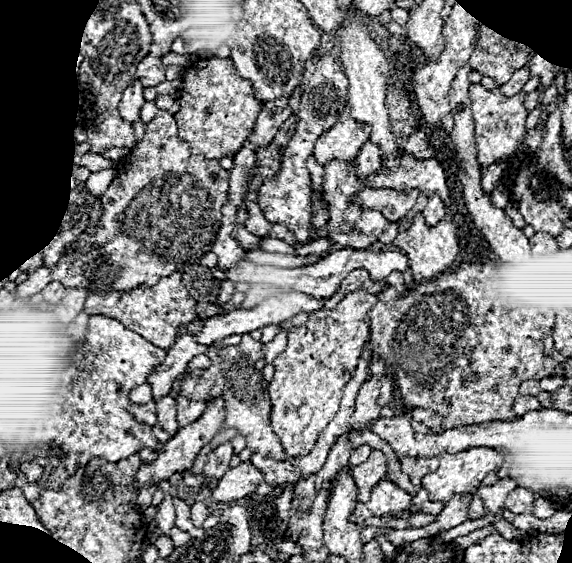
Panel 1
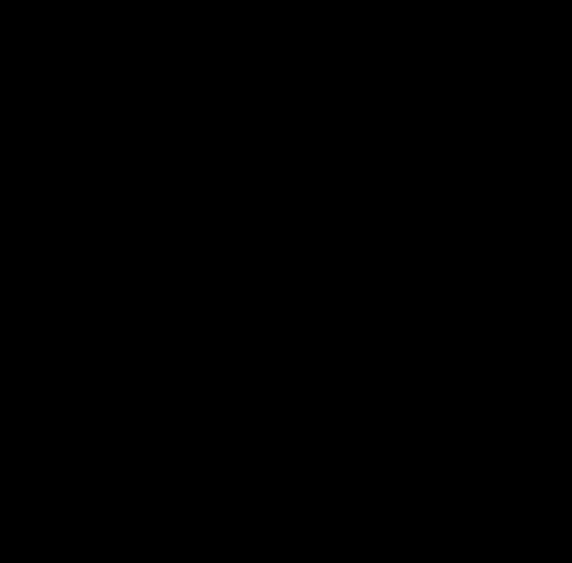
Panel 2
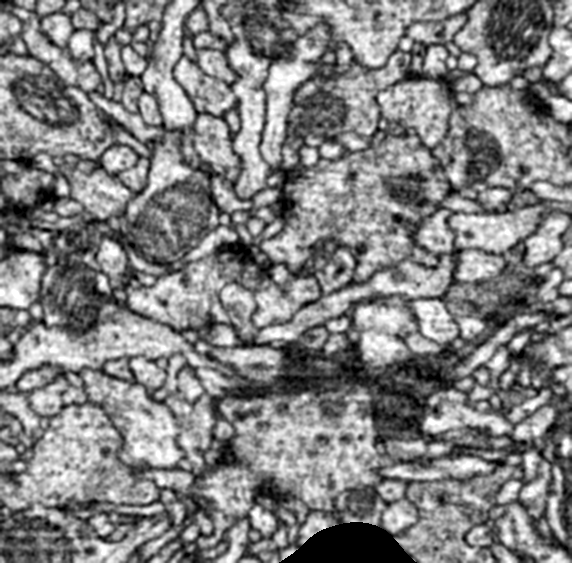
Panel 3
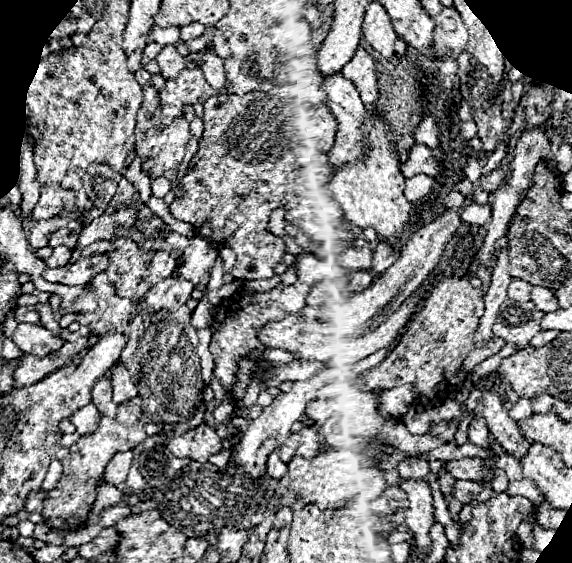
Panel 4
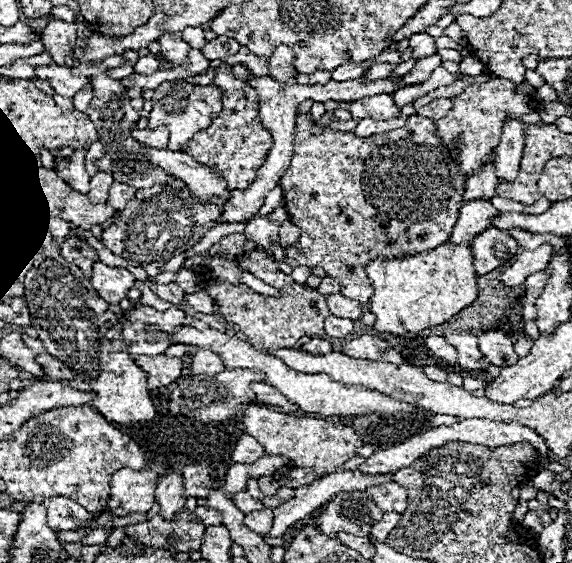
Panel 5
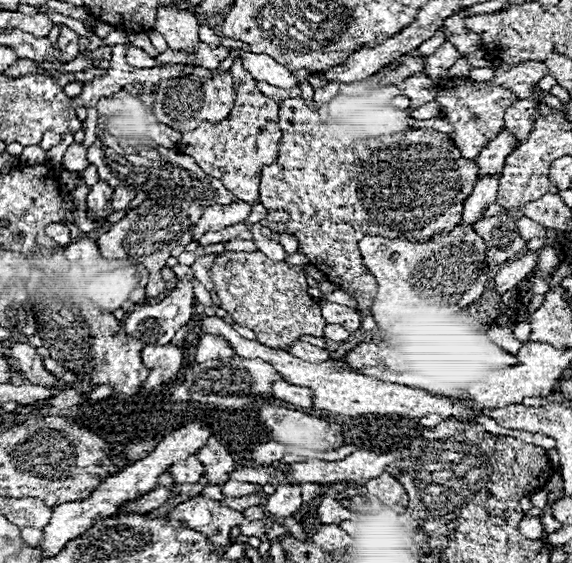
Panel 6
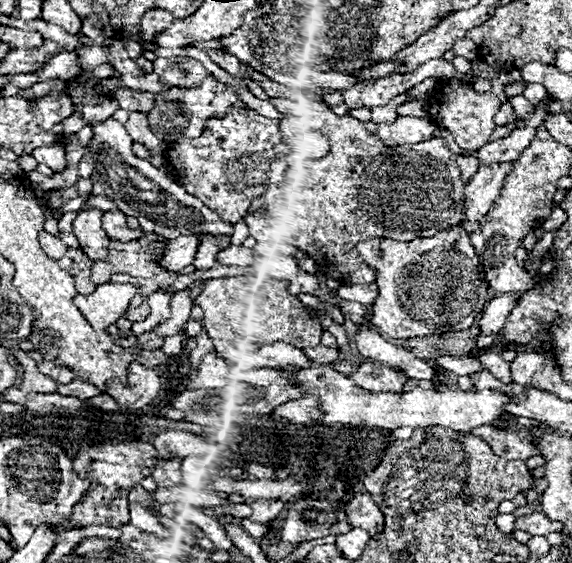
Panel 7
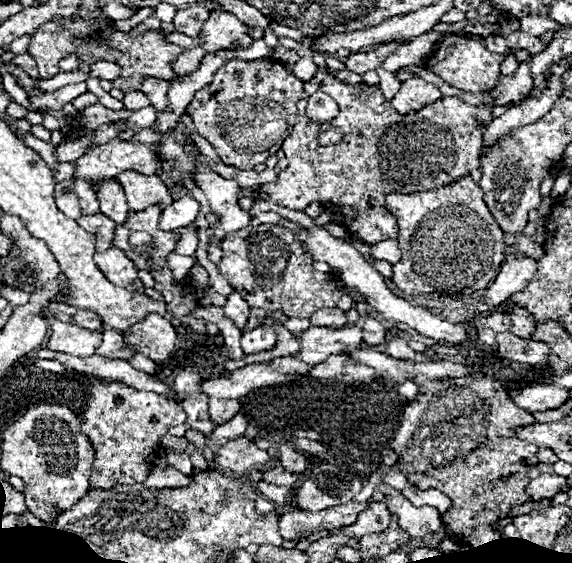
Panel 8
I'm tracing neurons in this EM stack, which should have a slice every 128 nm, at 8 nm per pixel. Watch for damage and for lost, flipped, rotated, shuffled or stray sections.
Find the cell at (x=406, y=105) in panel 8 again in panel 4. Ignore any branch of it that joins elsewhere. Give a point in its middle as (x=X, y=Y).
(x=164, y=151)

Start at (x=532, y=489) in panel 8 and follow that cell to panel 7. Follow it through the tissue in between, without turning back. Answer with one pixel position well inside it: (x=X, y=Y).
(x=537, y=525)

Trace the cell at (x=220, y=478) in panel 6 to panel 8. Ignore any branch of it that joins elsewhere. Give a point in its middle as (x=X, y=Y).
(x=222, y=411)

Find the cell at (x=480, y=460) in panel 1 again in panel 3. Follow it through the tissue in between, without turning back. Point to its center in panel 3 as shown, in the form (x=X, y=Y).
(x=150, y=432)

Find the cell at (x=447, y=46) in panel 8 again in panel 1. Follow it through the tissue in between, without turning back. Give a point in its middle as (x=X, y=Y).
(x=275, y=35)

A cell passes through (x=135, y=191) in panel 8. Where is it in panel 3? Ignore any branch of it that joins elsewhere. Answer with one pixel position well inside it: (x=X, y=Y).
(x=134, y=179)

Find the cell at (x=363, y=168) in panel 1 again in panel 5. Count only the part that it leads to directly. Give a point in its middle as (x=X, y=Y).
(x=492, y=250)

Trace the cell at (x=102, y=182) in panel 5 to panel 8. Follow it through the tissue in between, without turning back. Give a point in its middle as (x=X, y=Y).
(x=112, y=199)

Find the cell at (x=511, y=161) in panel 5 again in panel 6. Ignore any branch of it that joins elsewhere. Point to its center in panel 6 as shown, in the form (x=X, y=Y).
(x=521, y=115)

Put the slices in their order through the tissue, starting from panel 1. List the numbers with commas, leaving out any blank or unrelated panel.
1, 3, 4, 5, 6, 7, 8

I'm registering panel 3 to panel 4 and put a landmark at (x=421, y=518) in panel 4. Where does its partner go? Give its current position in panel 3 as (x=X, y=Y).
(x=143, y=533)

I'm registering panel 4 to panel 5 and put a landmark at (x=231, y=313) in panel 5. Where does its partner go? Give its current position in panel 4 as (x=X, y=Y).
(x=283, y=352)

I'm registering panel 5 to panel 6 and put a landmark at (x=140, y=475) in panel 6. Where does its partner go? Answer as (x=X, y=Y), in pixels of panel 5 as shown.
(x=138, y=478)

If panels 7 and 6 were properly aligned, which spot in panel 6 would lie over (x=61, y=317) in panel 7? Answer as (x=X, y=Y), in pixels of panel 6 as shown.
(x=76, y=309)

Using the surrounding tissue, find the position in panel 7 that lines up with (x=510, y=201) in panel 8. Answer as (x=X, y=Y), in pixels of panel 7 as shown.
(x=500, y=242)

